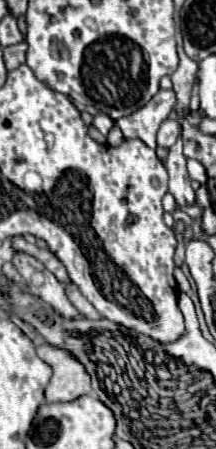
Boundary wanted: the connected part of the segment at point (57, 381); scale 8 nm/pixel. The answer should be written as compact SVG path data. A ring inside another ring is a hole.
M47 343L37 347L37 355L53 369L51 381L45 389L45 399L49 403L77 399L93 391L85 365L73 353Z

